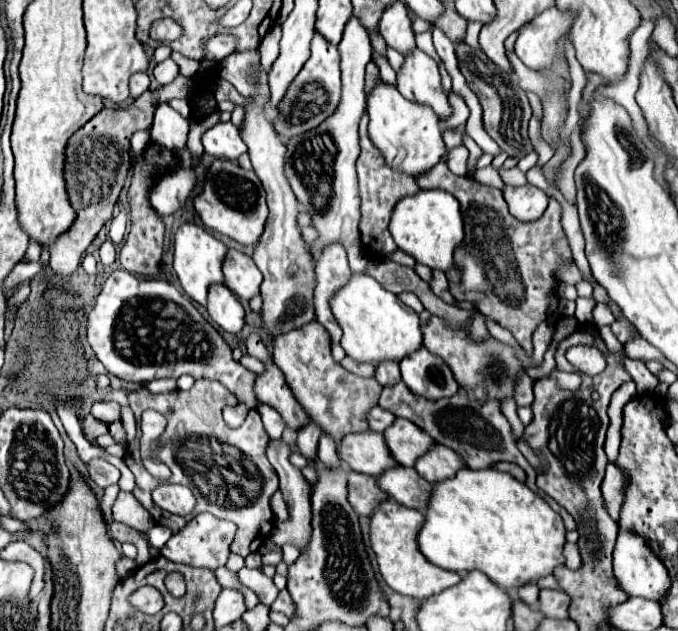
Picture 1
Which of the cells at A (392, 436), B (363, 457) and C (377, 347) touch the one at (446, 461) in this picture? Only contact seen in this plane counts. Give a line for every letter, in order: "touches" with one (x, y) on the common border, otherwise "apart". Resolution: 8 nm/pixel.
A: touches (424, 454)
B: apart
C: apart

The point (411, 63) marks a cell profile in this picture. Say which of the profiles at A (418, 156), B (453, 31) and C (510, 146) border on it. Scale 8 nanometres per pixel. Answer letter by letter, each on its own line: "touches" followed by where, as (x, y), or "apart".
A: touches (418, 103)
B: apart
C: apart

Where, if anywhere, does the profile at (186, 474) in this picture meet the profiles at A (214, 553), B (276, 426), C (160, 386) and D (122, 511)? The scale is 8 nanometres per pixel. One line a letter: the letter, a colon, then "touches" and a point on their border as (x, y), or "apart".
A: touches (220, 518)
B: touches (262, 423)
C: touches (159, 393)
D: touches (143, 507)

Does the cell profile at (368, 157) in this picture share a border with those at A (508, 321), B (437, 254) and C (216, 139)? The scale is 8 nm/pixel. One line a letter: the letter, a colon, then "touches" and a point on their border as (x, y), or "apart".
A: touches (417, 183)
B: touches (391, 215)
C: apart

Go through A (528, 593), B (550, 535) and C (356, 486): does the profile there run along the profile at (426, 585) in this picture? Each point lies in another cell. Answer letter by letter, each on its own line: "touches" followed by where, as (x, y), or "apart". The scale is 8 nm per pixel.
A: apart
B: touches (425, 556)
C: touches (378, 506)

